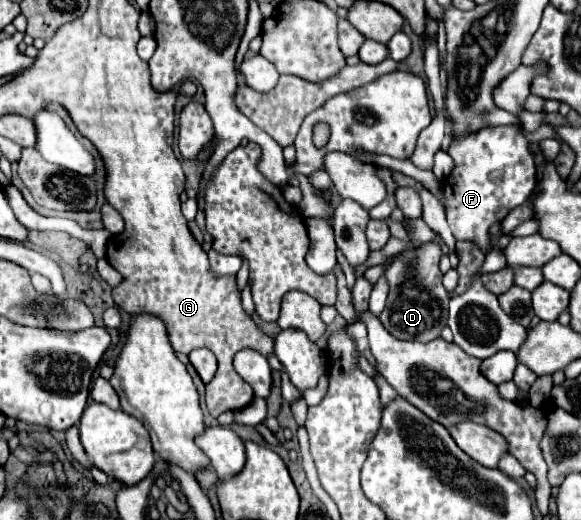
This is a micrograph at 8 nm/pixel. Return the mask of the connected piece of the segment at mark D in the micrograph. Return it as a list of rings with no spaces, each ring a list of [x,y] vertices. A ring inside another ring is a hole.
[[[426,243],[422,249],[408,249],[400,253],[396,261],[388,265],[386,277],[390,283],[390,295],[378,319],[396,339],[428,343],[440,337],[440,331],[446,327],[450,297],[442,285],[442,273],[438,269],[440,257],[440,247],[436,243]]]

